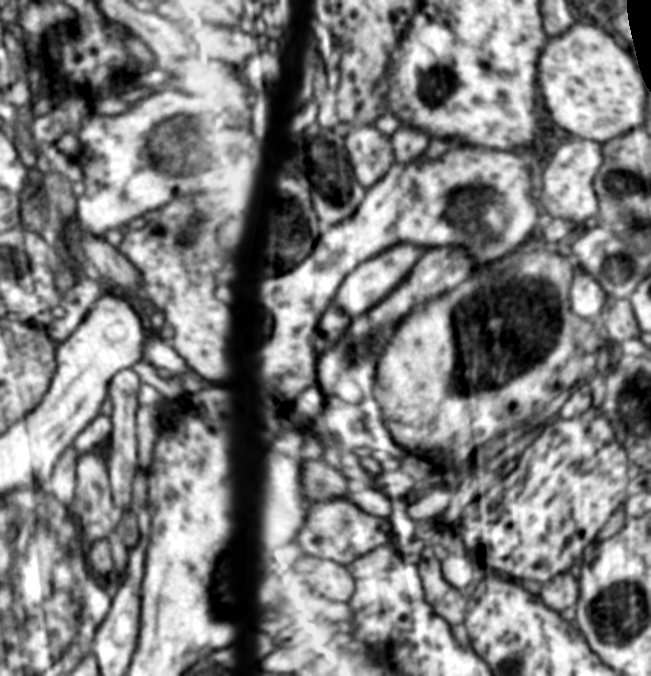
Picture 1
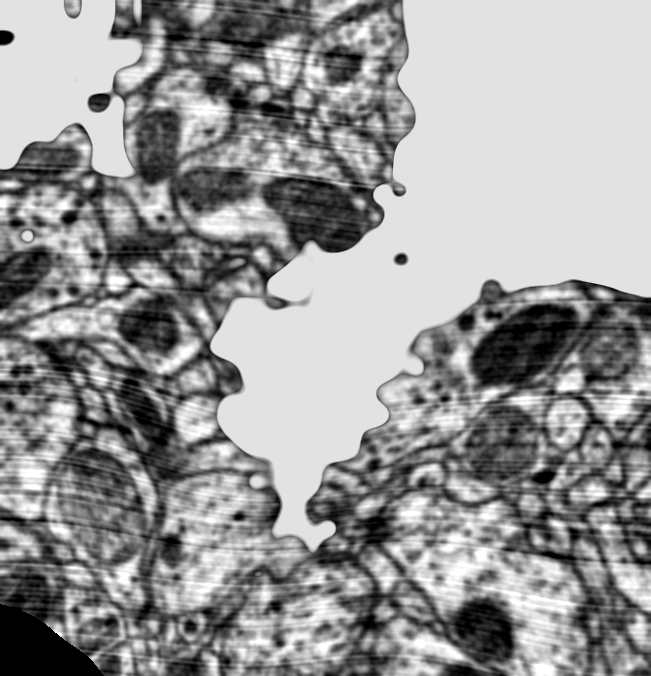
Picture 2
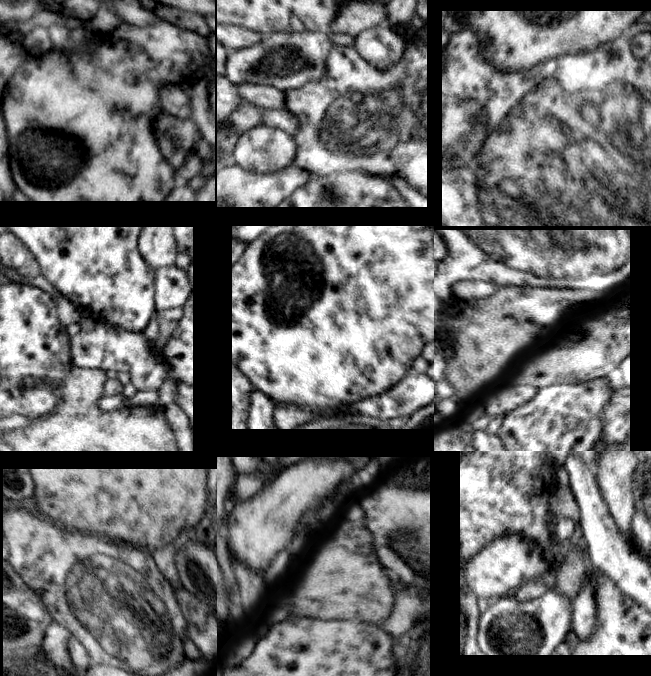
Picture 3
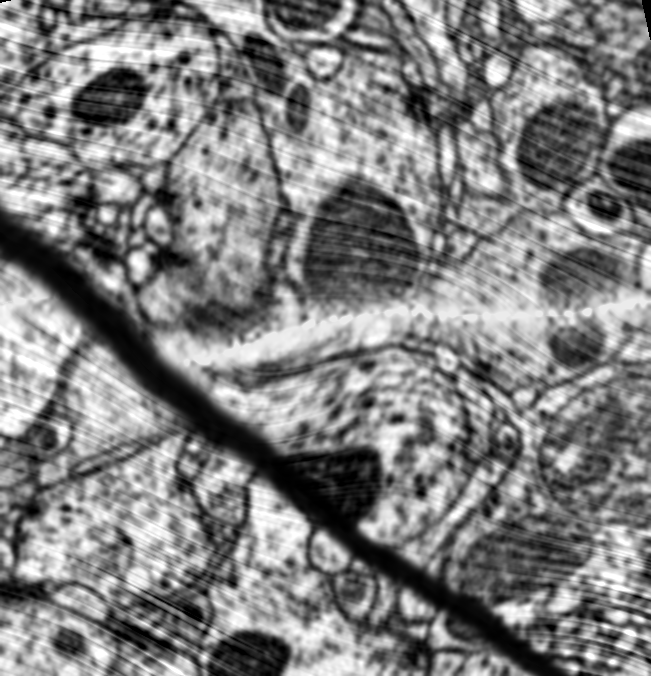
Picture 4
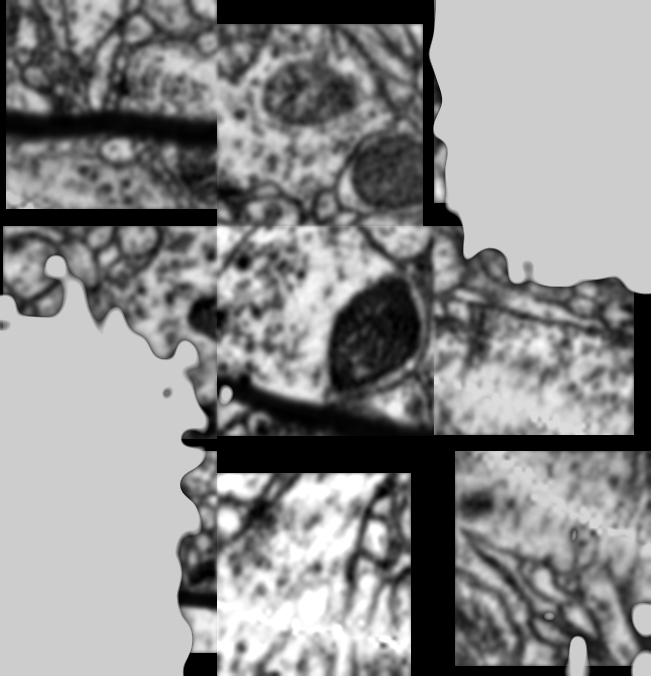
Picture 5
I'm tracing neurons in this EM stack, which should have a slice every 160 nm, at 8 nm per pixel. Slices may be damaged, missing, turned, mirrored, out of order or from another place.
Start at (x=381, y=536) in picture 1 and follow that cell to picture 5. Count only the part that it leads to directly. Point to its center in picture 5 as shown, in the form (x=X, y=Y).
(x=292, y=672)

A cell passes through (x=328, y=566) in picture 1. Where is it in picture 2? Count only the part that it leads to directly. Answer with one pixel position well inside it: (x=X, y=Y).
(x=466, y=488)

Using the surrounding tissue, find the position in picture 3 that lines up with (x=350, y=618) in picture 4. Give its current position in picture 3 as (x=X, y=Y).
(x=168, y=141)

